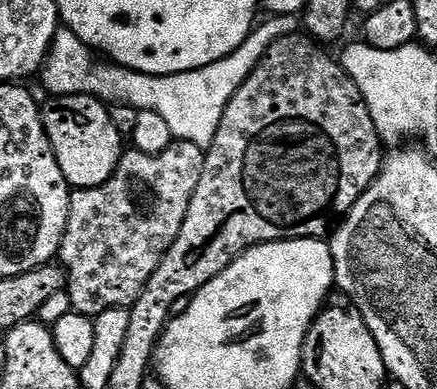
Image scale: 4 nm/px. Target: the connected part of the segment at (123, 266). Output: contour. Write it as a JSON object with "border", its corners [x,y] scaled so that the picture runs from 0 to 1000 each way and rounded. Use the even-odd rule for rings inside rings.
{"border":[[[400,362],[380,388],[362,398],[339,398],[311,383],[295,383],[279,396],[263,445],[236,476],[176,486],[160,499],[158,555],[153,558],[153,578],[149,581],[149,607],[140,614],[135,676],[149,699],[153,746],[162,763],[167,799],[174,802],[174,807],[220,815],[220,810],[236,805],[245,794],[263,794],[265,789],[293,794],[302,789],[309,771],[327,753],[327,743],[336,733],[336,722],[355,702],[355,692],[364,692],[373,661],[387,648],[396,622],[410,609],[410,589],[419,589],[419,568],[428,558],[428,537],[437,527],[437,506],[446,506],[446,486],[455,476],[455,455],[465,445],[467,422],[469,388],[462,378],[444,368]]]}

